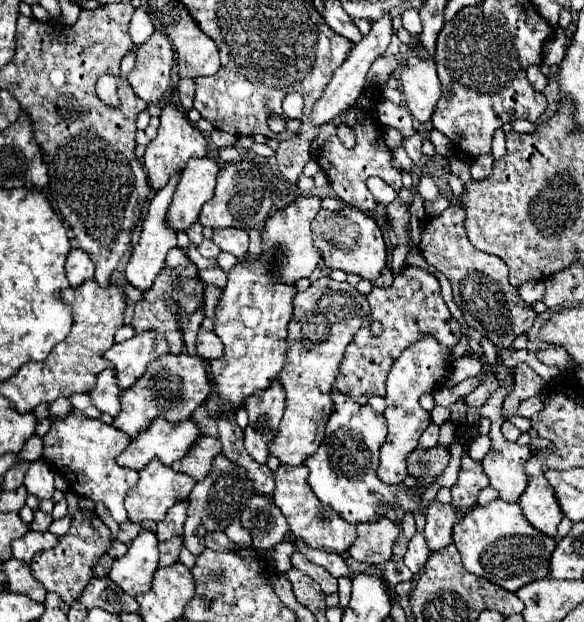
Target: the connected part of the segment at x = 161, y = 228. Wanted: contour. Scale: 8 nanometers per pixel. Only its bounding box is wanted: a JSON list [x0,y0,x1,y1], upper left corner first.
[125,172,181,290]

